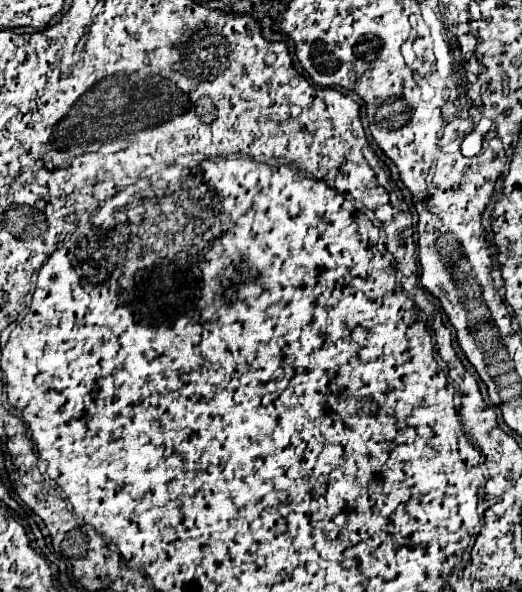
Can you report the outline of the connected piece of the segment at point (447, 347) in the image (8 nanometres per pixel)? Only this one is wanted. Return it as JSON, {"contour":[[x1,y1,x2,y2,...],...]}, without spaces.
{"contour":[[443,326,435,333,435,350,440,357,448,364,450,369,460,371,462,374,466,369,458,359,455,350,452,347,452,337,449,328]]}

